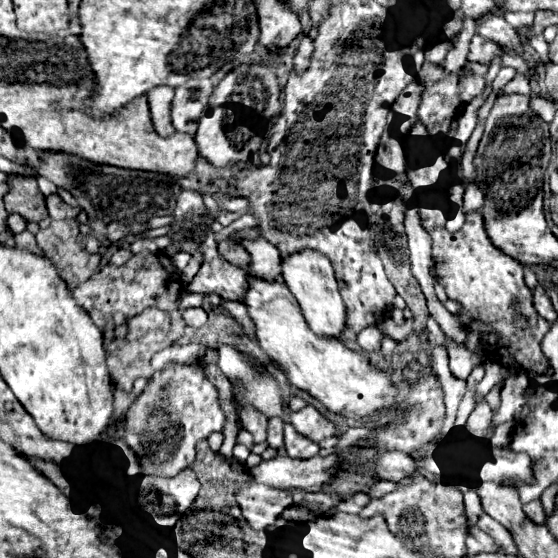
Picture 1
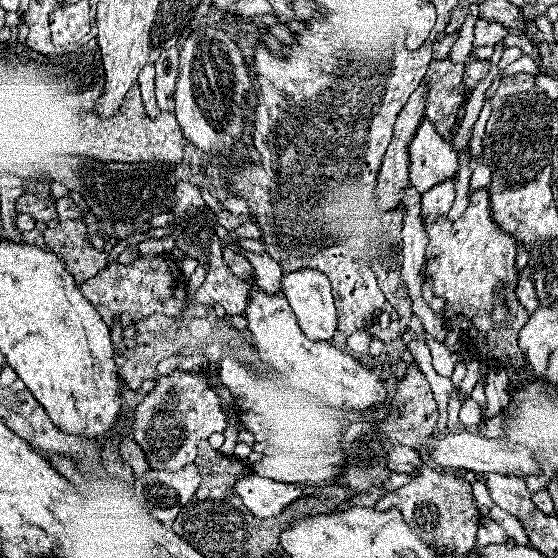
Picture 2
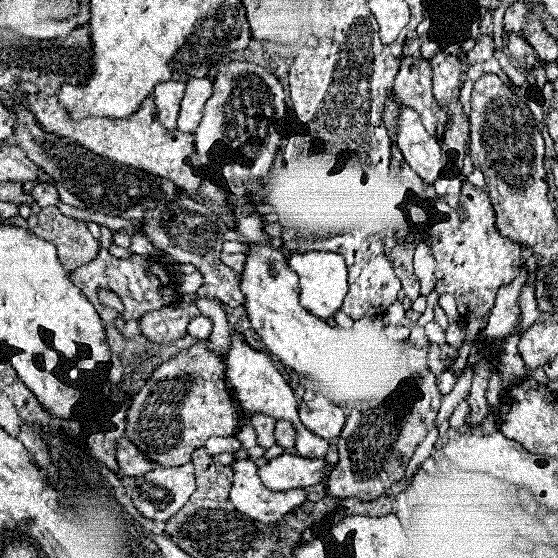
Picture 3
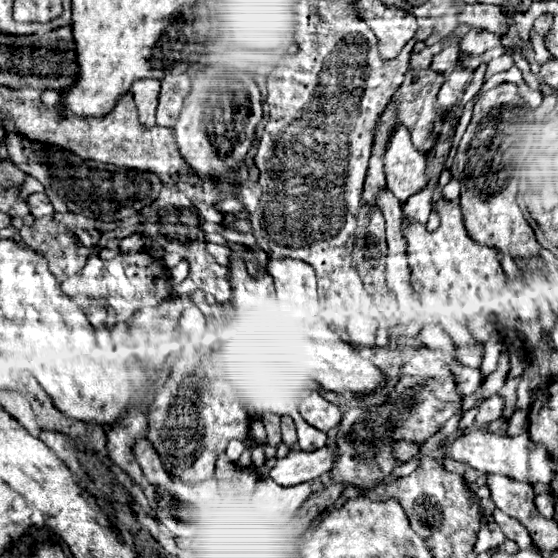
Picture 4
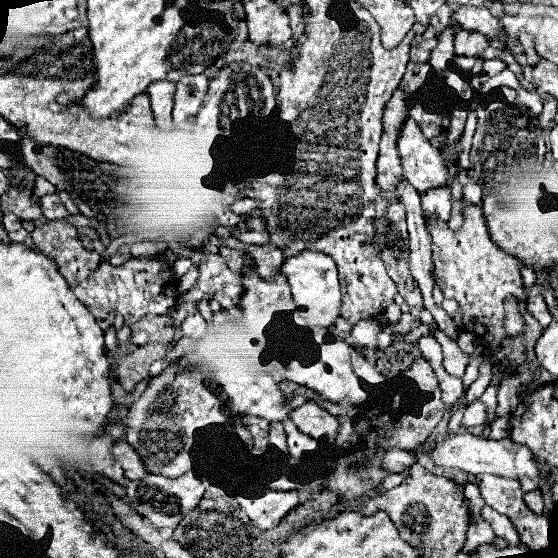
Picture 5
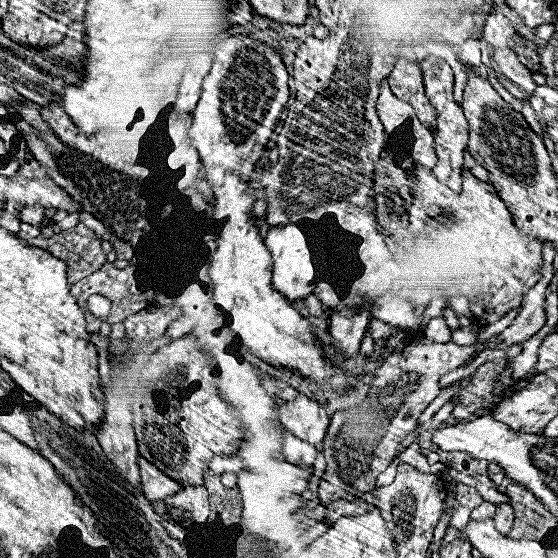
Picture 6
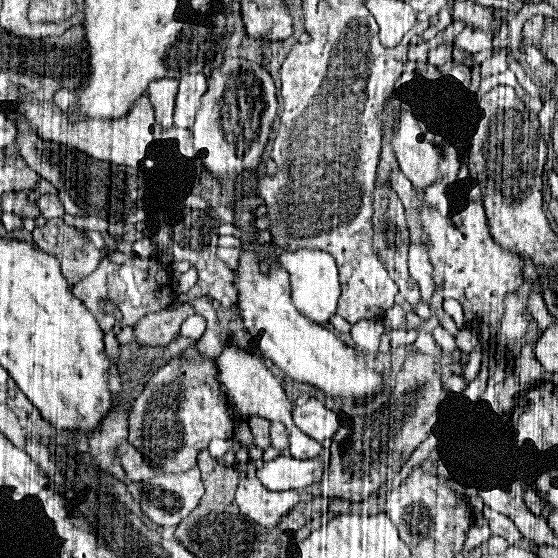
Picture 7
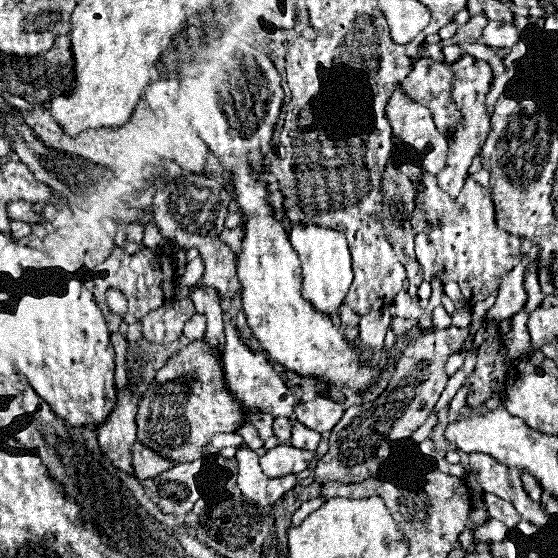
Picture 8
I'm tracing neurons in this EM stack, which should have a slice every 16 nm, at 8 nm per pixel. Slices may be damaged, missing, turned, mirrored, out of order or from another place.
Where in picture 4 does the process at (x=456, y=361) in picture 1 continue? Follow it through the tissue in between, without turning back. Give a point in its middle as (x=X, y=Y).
(x=472, y=353)

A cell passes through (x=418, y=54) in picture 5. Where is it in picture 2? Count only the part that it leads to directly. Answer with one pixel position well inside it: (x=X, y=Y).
(x=441, y=50)

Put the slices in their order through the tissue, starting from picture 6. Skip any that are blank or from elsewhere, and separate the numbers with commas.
6, 8, 3, 7, 4, 5, 2, 1

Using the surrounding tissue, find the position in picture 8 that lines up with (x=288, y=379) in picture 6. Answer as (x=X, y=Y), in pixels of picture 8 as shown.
(x=313, y=383)

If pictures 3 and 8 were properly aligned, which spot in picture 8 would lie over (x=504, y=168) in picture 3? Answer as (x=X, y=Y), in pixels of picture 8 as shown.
(x=512, y=173)

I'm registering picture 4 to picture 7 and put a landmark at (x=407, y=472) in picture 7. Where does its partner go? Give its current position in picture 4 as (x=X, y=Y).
(x=417, y=464)

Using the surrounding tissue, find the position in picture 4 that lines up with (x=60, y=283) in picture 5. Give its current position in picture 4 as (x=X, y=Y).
(x=48, y=280)

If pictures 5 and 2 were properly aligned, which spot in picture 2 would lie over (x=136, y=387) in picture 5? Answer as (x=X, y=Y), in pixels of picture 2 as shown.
(x=143, y=385)

